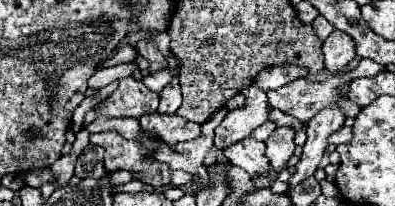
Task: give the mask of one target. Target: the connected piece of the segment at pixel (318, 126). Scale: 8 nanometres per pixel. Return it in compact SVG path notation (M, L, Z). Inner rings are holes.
M326 107L312 121L308 121L308 139L302 151L302 157L296 165L294 175L290 177L290 189L300 181L314 175L320 165L320 159L328 147L328 137L344 125L344 113L338 107Z

